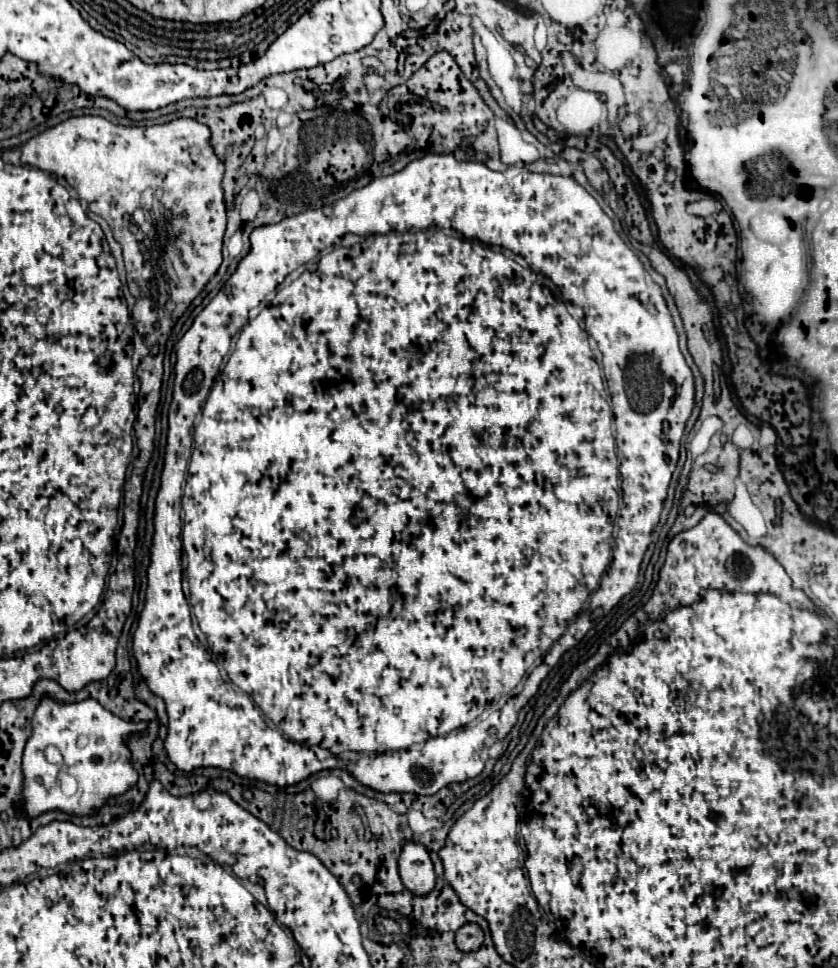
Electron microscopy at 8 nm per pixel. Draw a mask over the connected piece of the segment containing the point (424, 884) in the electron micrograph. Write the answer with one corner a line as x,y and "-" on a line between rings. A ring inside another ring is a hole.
406,842
404,850
398,858
398,868
404,886
418,896
428,894
436,884
436,872
434,864
430,860
430,854
424,844
418,842

